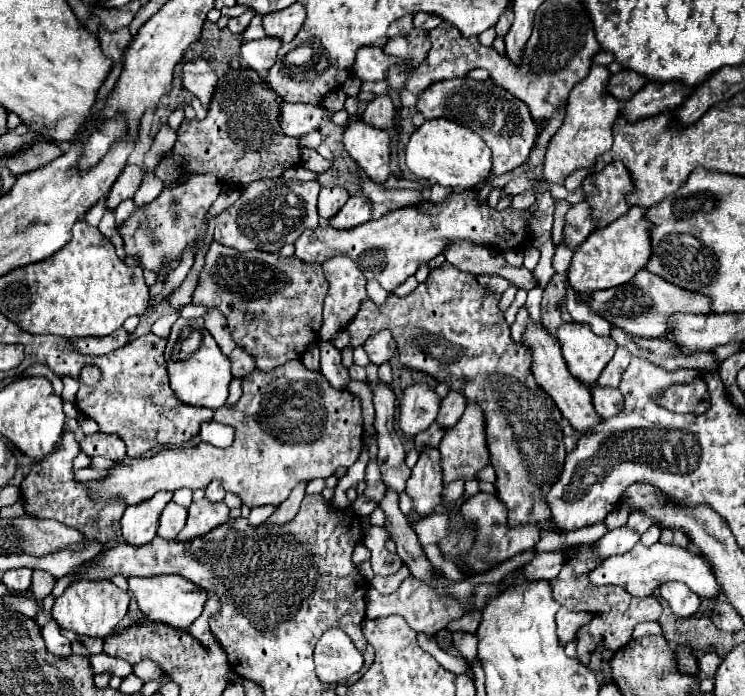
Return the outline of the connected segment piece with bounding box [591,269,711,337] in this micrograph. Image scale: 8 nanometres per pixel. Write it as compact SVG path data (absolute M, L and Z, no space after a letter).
M641 269L627 285L619 285L605 291L595 291L591 311L599 313L605 321L611 325L639 337L667 337L671 333L669 317L675 313L711 313L711 299L703 297L699 293L681 289L673 283L667 283L665 279Z

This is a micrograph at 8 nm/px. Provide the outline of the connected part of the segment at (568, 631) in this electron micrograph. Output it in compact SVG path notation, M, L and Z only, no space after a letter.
M561 609L557 613L557 633L559 633L559 641L563 641L563 645L567 645L569 641L575 639L575 631L585 625L591 617L587 613L577 613L577 611L567 611Z

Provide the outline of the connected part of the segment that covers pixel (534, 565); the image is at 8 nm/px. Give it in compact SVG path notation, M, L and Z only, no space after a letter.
M561 551L539 553L523 567L523 577L527 581L551 579L551 577L555 577L559 573L559 569L563 567L563 561L565 561L565 555Z

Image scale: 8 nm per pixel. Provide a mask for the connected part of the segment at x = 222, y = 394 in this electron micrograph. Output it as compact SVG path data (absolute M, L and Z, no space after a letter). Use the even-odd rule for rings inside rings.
M179 317L171 327L171 335L169 335L167 347L165 347L165 357L167 357L169 385L175 393L175 397L179 397L179 401L183 401L185 405L209 407L209 409L219 409L225 405L227 395L229 395L229 383L233 379L231 377L231 361L219 351L215 339L205 329L203 319L183 321L183 317ZM193 331L201 333L201 343L195 351L183 353L183 341L187 341L187 335L191 335Z

